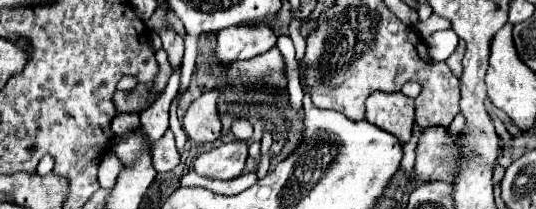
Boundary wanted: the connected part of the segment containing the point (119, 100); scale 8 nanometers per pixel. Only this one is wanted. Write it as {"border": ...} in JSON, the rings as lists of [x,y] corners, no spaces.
{"border":[[[159,50],[155,54],[155,60],[157,60],[157,66],[159,66],[159,74],[157,74],[157,80],[151,84],[138,85],[129,91],[116,90],[112,100],[116,106],[118,113],[141,113],[163,94],[165,86],[167,86],[167,80],[171,76],[171,66],[169,66],[169,60],[167,60],[167,52],[165,50]]]}

